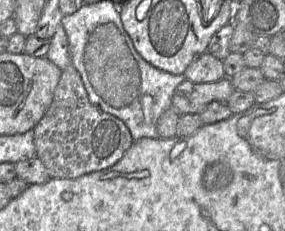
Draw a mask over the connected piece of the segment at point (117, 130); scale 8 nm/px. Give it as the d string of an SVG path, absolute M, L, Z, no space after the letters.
M72 64L62 70L52 103L33 133L36 158L41 160L50 178L59 179L75 179L107 169L116 164L134 142L120 119L90 102L81 76Z

